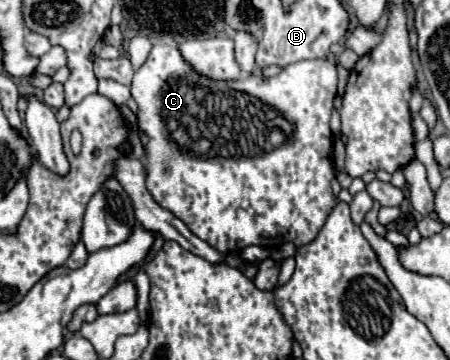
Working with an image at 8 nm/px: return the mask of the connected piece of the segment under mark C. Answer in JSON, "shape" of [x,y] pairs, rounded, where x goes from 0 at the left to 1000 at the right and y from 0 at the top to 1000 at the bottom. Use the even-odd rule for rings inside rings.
{"shape":[[[340,128],[327,172],[309,194],[300,194],[296,233],[291,233],[291,267],[309,289],[309,317],[304,317],[309,356],[318,367],[327,367],[327,378],[331,378],[331,394],[322,406],[327,528],[336,533],[336,544],[344,550],[349,567],[358,567],[362,578],[376,578],[398,611],[407,611],[416,622],[416,633],[433,656],[456,667],[464,683],[482,689],[482,700],[491,700],[491,706],[527,700],[558,678],[607,689],[629,672],[651,672],[664,689],[664,683],[696,672],[704,661],[709,639],[718,633],[727,600],[736,594],[736,583],[749,567],[740,528],[731,539],[736,500],[744,489],[740,450],[731,433],[736,400],[740,400],[736,361],[731,361],[731,328],[736,328],[744,261],[749,261],[749,189],[740,172],[731,172],[722,161],[718,167],[669,167],[660,178],[642,178],[638,189],[629,189],[629,200],[620,211],[607,211],[607,217],[589,217],[580,206],[553,206],[549,217],[536,217],[527,228],[478,228],[478,222],[456,222],[456,211],[438,211],[438,200],[429,200],[429,189],[420,189],[420,178],[411,178],[411,167],[402,167],[398,133]],[[620,306],[638,306],[638,333],[624,322]]]}

